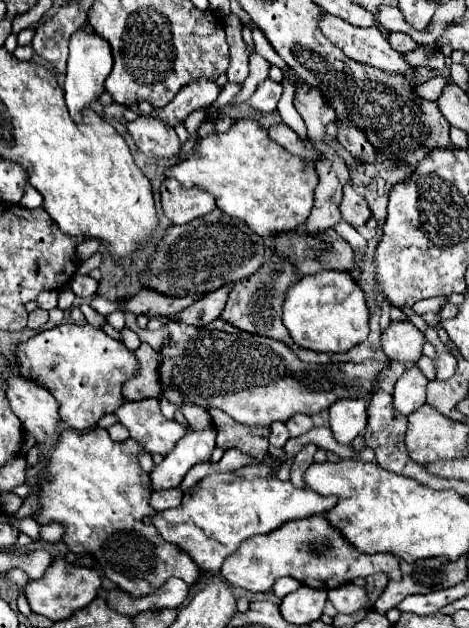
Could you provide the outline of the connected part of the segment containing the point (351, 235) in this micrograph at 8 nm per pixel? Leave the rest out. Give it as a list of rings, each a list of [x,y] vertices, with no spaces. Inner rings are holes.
[[[340,221],[340,223],[336,223],[334,225],[334,231],[338,233],[338,235],[342,235],[354,249],[358,249],[360,253],[364,251],[364,247],[366,247],[366,239],[350,225],[350,223],[346,223],[346,221]]]

